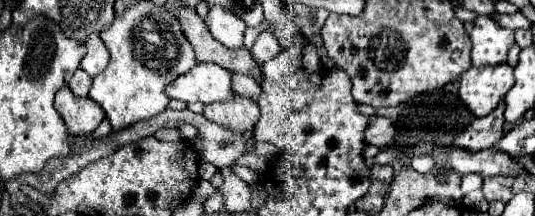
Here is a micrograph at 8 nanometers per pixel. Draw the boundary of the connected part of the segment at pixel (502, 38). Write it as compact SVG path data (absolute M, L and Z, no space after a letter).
M477 17L471 31L471 59L475 67L499 65L507 61L507 51L513 45L513 31L501 27L491 17Z

